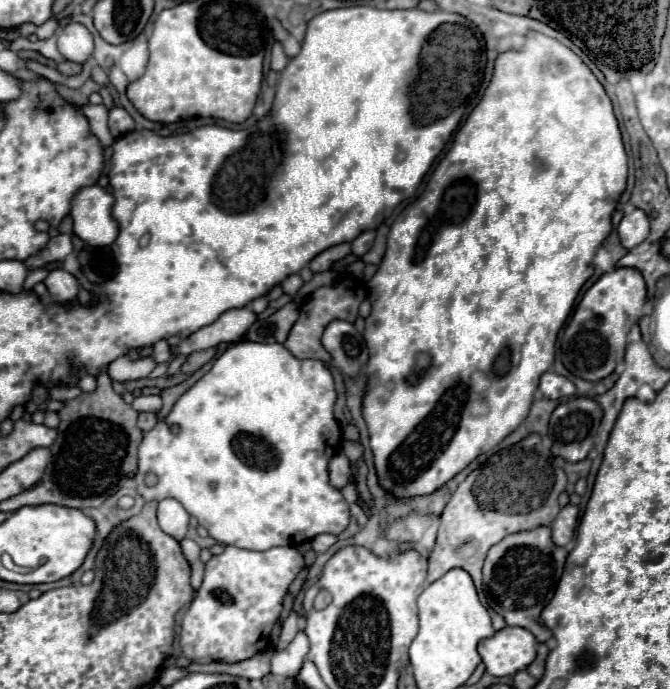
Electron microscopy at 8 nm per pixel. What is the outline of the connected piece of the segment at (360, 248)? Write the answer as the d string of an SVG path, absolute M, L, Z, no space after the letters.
M364 231L364 233L360 233L360 235L352 241L352 253L358 255L358 257L362 257L362 255L368 251L368 247L372 245L372 241L374 241L374 231Z

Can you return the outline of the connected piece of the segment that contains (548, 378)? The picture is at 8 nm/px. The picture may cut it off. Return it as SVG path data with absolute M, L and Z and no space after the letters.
M546 371L542 377L540 377L540 391L544 393L544 397L548 399L562 399L562 397L570 397L576 393L576 385L558 375L558 373L552 373L552 371Z

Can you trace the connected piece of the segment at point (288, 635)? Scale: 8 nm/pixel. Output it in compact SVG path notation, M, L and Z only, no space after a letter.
M290 613L290 617L282 623L282 633L280 633L280 641L278 641L278 645L276 645L276 649L278 651L282 651L282 649L286 649L286 645L294 639L294 635L298 633L298 629L300 629L300 621L298 621L298 615L296 613Z

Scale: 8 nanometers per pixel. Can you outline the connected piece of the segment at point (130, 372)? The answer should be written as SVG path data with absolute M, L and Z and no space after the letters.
M122 355L108 365L108 375L114 381L132 381L132 379L148 377L154 367L156 367L156 359L152 355L140 359L130 359L128 355Z

